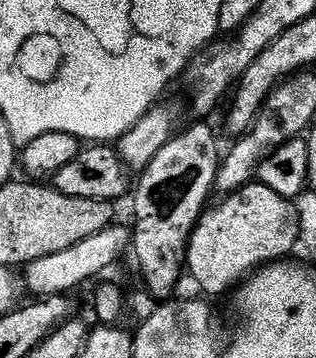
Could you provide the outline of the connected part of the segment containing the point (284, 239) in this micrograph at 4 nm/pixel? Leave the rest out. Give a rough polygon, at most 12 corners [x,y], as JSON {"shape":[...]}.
{"shape":[[248,182],[199,213],[185,268],[234,289],[299,239],[294,203]]}

